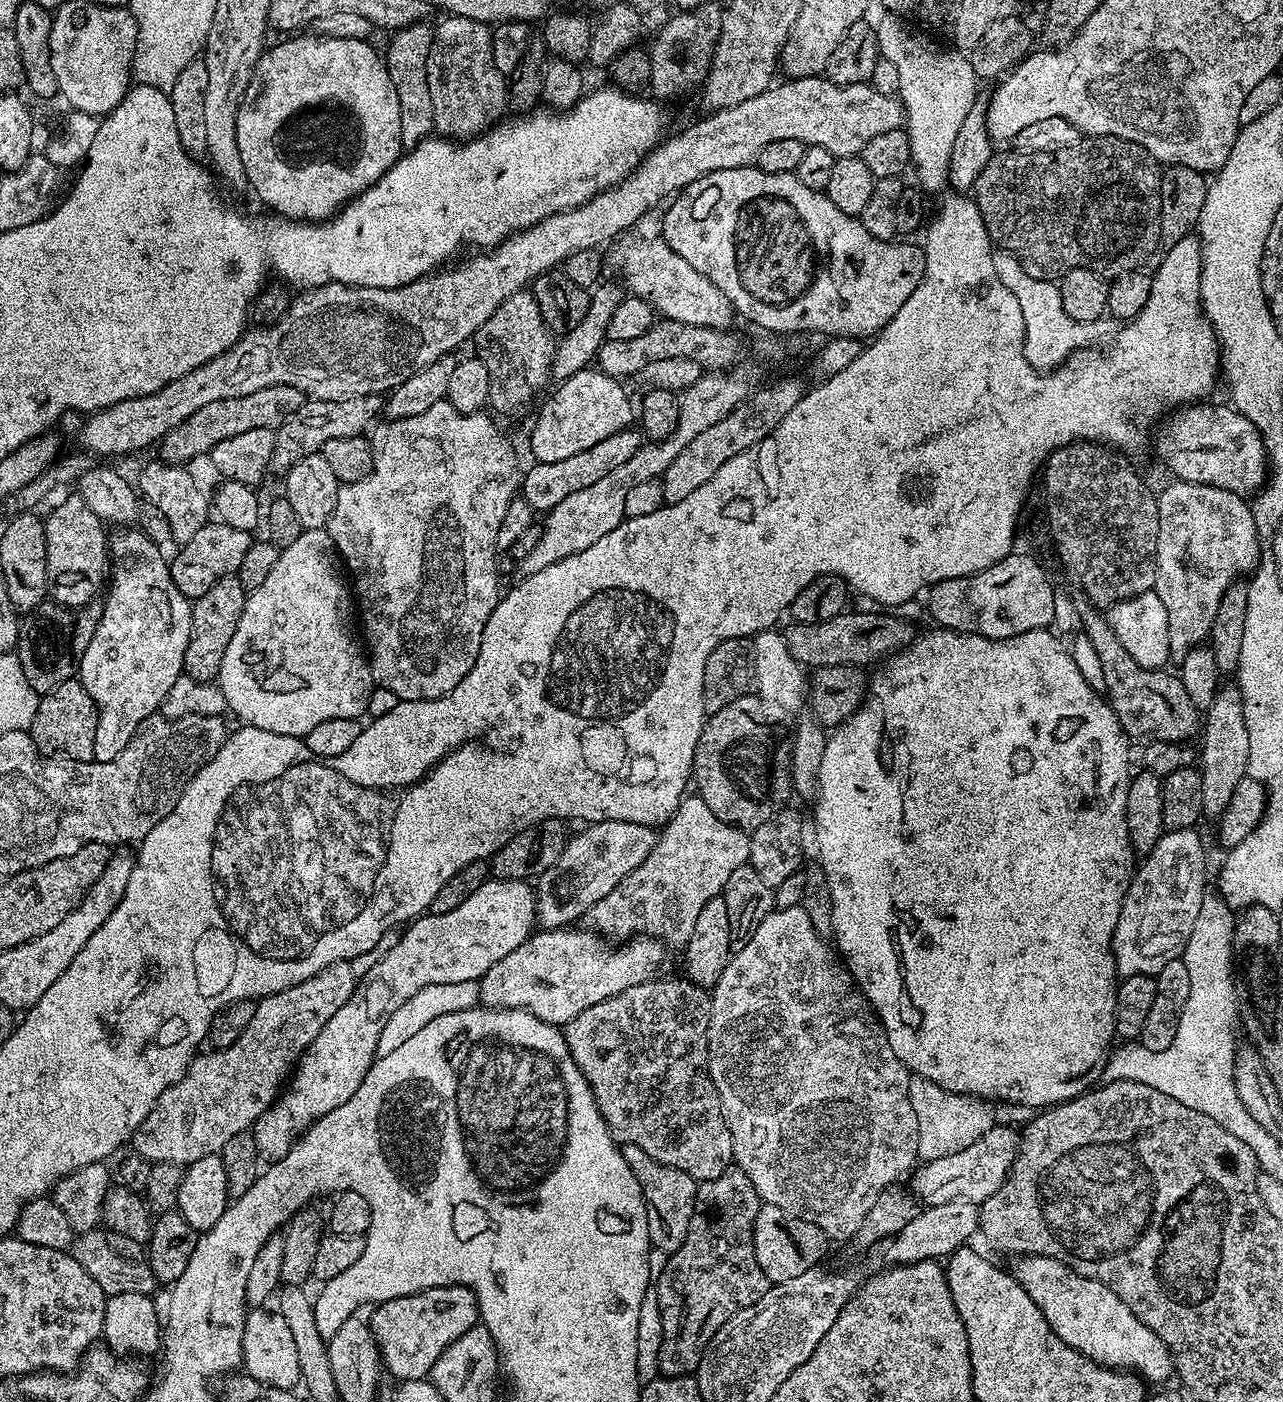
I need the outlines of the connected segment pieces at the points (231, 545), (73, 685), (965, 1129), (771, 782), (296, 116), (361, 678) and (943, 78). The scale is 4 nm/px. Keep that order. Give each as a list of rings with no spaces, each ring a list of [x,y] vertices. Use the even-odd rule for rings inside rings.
[[[210,522],[194,534],[185,544],[179,545],[178,551],[171,557],[170,567],[174,586],[182,590],[182,594],[195,602],[214,582],[227,576],[237,575],[242,566],[242,558],[246,558],[246,550],[254,542],[253,533],[246,530],[234,530],[234,526],[226,526],[219,522]]]
[[[73,678],[54,686],[54,690],[40,696],[30,733],[37,753],[64,760],[91,760],[94,754],[94,730],[98,726],[96,702],[86,694],[79,679]]]
[[[918,1075],[910,1079],[910,1106],[914,1106],[914,1118],[918,1118],[918,1157],[924,1162],[966,1150],[994,1126],[991,1103],[962,1092],[942,1090],[942,1086]]]
[[[749,694],[722,706],[722,710],[705,719],[691,775],[702,802],[706,802],[722,822],[749,834],[785,807],[789,803],[788,795],[791,797],[794,792],[791,751],[784,747],[776,752],[776,740],[771,730],[760,721],[756,704],[757,697]],[[775,764],[776,776],[772,773]]]
[[[292,34],[281,44],[265,47],[260,60],[256,64],[256,73],[250,78],[246,86],[246,94],[238,106],[238,155],[242,157],[242,170],[247,187],[256,191],[256,196],[265,204],[265,209],[290,220],[303,220],[305,222],[319,222],[336,215],[353,197],[365,192],[369,186],[402,155],[400,142],[400,127],[398,126],[398,94],[394,91],[394,82],[390,82],[388,66],[383,55],[380,56],[371,48],[368,40],[355,40],[354,38],[330,38],[315,34]]]
[[[327,527],[305,528],[294,542],[290,542],[290,546],[280,549],[278,562],[274,562],[274,570],[270,570],[266,582],[262,582],[262,586],[251,589],[247,593],[242,618],[238,618],[238,630],[234,630],[234,638],[230,638],[230,646],[226,646],[226,654],[222,654],[222,666],[218,677],[220,689],[228,703],[227,711],[229,713],[233,712],[240,719],[240,722],[245,725],[270,730],[279,736],[304,738],[307,737],[310,730],[314,730],[314,726],[319,726],[321,722],[330,722],[330,718],[350,718],[354,720],[363,717],[367,713],[368,699],[374,687],[372,665],[365,649],[362,647],[357,625],[356,628],[352,625],[352,616],[354,620],[353,589],[349,587],[346,580],[346,585],[344,585],[344,580],[340,577],[341,565],[333,552],[334,545]]]
[[[891,14],[881,17],[874,24],[876,41],[881,57],[889,60],[894,70],[898,70],[898,99],[904,106],[911,167],[914,172],[916,168],[916,176],[921,184],[919,187],[925,193],[936,192],[939,188],[947,189],[954,140],[970,106],[978,97],[978,77],[974,74],[974,66],[963,51],[937,42],[931,35],[913,27],[907,19]]]

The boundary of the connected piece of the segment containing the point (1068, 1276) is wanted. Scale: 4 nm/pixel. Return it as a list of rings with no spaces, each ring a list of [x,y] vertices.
[[[1021,1256],[1015,1264],[1017,1282],[1026,1294],[1030,1294],[1030,1298],[1034,1298],[1034,1306],[1042,1310],[1054,1334],[1058,1334],[1066,1346],[1078,1350],[1102,1368],[1131,1370],[1148,1382],[1173,1375],[1172,1355],[1166,1342],[1138,1322],[1130,1306],[1126,1306],[1114,1290],[1094,1278],[1078,1274],[1062,1261],[1049,1256]]]

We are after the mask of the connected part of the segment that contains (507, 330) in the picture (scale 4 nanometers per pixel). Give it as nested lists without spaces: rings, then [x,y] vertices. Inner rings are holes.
[[[531,291],[510,294],[510,298],[494,310],[492,317],[482,322],[474,337],[475,344],[475,359],[480,360],[482,366],[486,366],[486,374],[490,374],[488,404],[493,413],[516,412],[526,407],[550,384],[552,356],[556,353],[557,341],[554,333],[544,325],[542,310],[538,310],[538,302]]]

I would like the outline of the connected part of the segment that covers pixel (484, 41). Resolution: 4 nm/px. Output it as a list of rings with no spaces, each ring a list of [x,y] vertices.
[[[451,14],[435,25],[426,66],[430,98],[434,101],[435,131],[444,138],[463,142],[488,131],[508,108],[509,81],[494,66],[492,28],[474,18]]]

